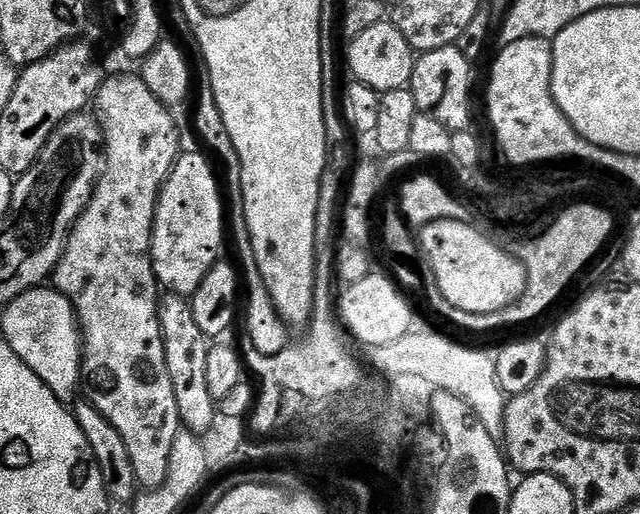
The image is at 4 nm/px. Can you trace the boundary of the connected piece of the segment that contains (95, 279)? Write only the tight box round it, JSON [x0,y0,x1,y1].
[51,73,183,492]

